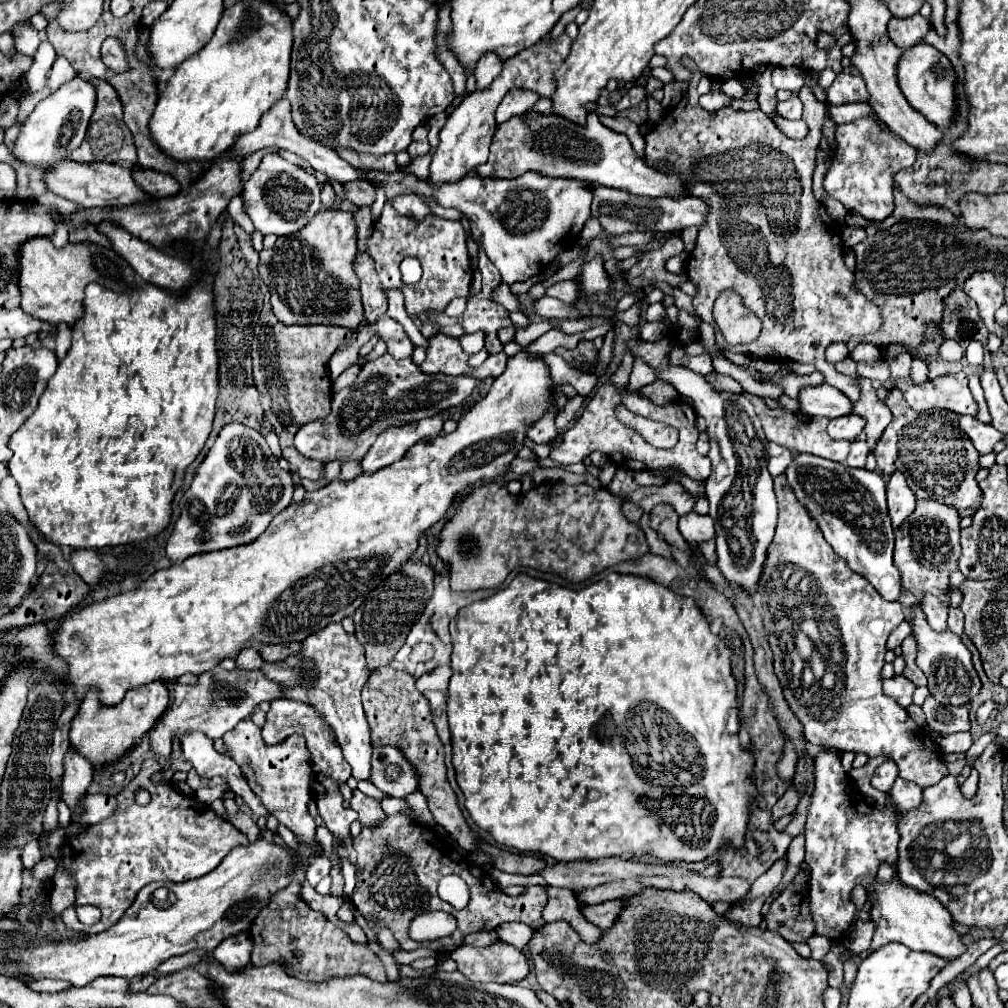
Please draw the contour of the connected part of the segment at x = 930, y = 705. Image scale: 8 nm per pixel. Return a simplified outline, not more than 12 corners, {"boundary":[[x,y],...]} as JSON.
{"boundary":[[929,694],[921,708],[939,736],[969,730],[969,704],[941,704]]}

